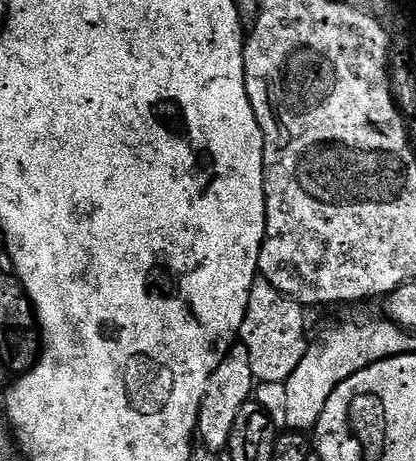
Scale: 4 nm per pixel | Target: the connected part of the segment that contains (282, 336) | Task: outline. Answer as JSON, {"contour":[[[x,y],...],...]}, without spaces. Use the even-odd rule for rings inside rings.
{"contour":[[[257,278],[248,297],[248,309],[240,332],[240,343],[248,349],[252,361],[252,373],[259,384],[285,384],[288,377],[300,365],[308,346],[306,339],[306,315],[302,304],[281,295],[268,280]]]}

